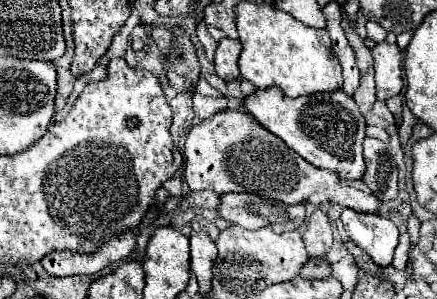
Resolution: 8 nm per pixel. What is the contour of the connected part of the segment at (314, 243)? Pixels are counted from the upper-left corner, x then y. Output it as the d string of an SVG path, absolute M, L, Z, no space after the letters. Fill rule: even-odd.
M314 212L308 218L308 226L304 232L304 244L310 258L324 258L332 248L332 228L328 216L324 212Z

